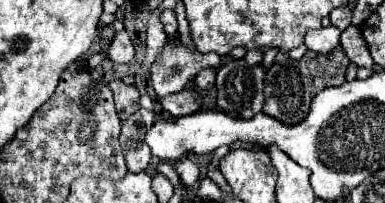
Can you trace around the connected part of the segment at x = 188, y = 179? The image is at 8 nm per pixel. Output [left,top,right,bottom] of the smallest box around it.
[172,159,198,187]

